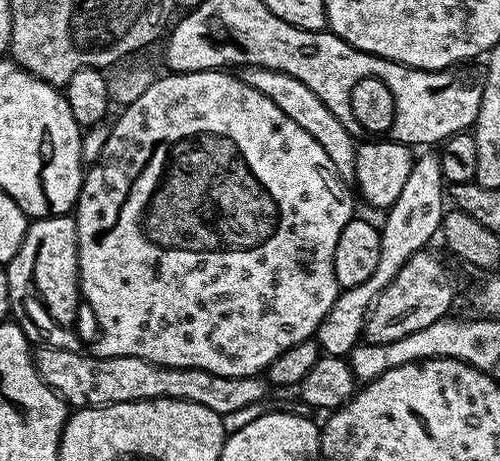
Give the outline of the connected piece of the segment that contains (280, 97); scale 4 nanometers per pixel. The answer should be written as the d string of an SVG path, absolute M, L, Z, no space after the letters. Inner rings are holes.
M242 68L240 79L252 86L252 90L260 90L264 98L269 98L276 106L280 106L280 110L284 110L284 114L292 118L296 126L300 126L300 130L308 130L308 134L312 134L312 138L320 142L324 154L328 154L328 159L343 181L353 181L358 153L356 137L347 130L344 122L340 122L340 118L336 118L336 114L332 114L332 110L328 110L328 106L324 106L324 102L320 102L320 98L316 98L316 94L312 94L312 90L308 90L308 86L304 86L304 82L300 82L300 78L292 78L292 74L284 74L280 70Z

